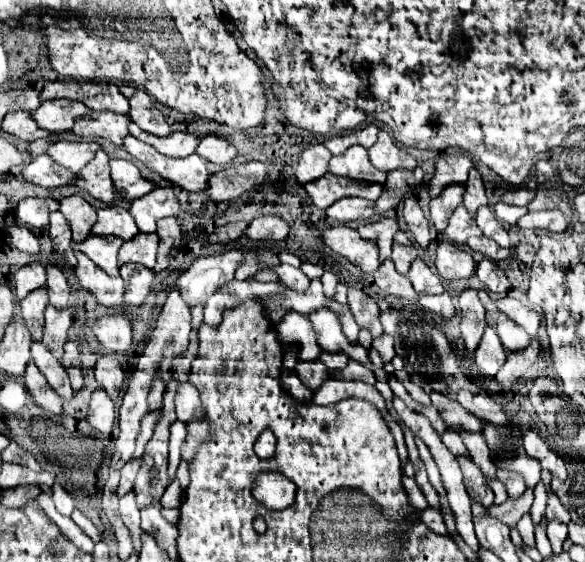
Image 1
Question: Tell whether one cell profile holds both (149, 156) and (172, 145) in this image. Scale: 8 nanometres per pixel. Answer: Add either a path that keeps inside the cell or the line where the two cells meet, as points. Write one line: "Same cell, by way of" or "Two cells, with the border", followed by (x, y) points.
Two cells, with the border (130, 135), (152, 146), (157, 152), (169, 156), (169, 158), (186, 158), (196, 153)

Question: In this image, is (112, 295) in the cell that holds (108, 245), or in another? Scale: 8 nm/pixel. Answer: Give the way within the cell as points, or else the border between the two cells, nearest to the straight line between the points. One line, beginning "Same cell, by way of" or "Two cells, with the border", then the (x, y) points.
Two cells, with the border (73, 252), (82, 252), (109, 276), (120, 277)

